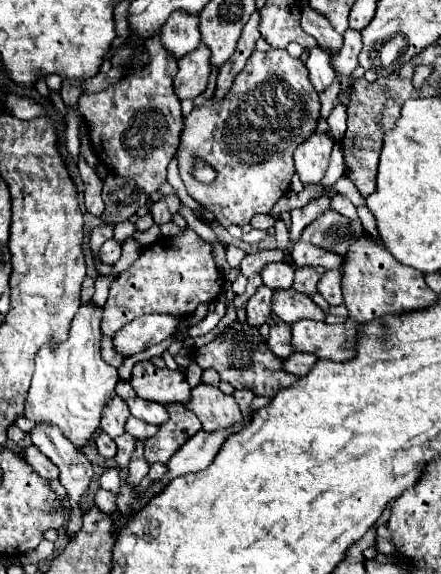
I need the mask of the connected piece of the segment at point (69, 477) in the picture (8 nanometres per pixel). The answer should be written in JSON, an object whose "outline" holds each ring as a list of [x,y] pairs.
{"outline":[[[37,425],[31,433],[31,441],[33,445],[43,453],[47,455],[59,469],[59,481],[61,485],[67,489],[67,497],[69,497],[69,505],[71,505],[71,513],[69,513],[69,523],[65,527],[65,533],[69,539],[73,539],[73,535],[81,529],[81,517],[83,517],[83,509],[81,509],[81,499],[83,495],[87,493],[89,489],[89,483],[91,483],[91,477],[93,477],[93,467],[91,463],[87,461],[85,455],[79,455],[77,449],[61,435],[61,431],[57,427],[51,427],[51,425]]]}

